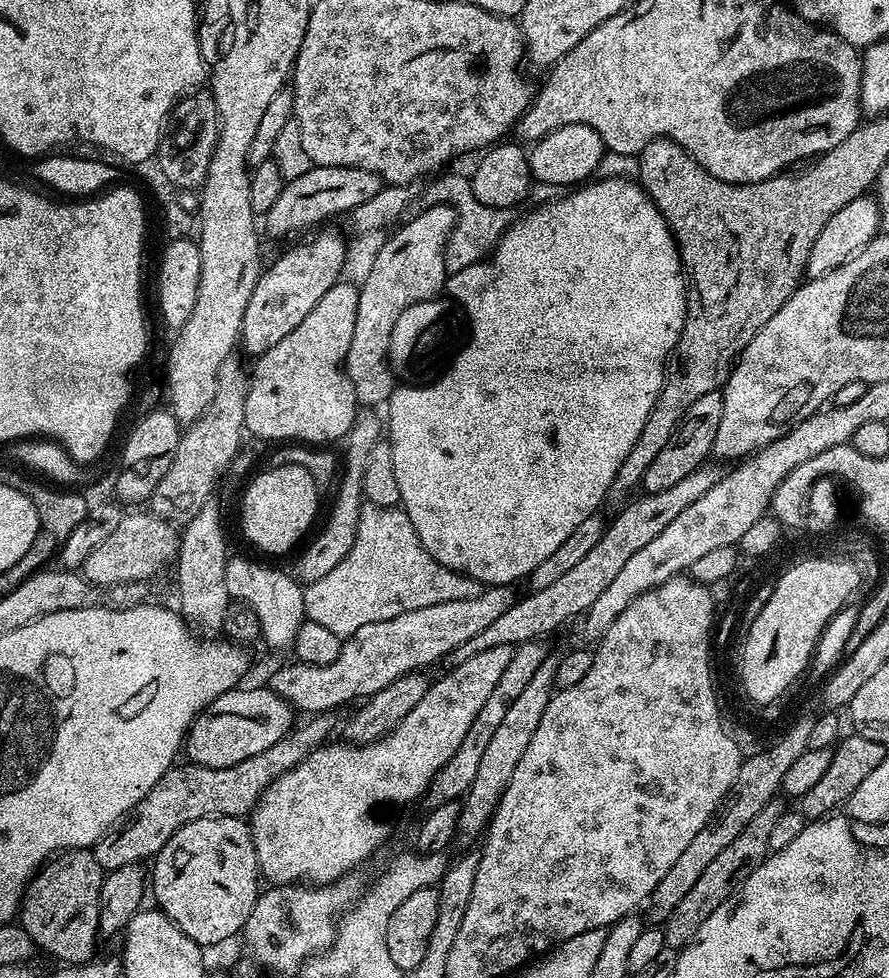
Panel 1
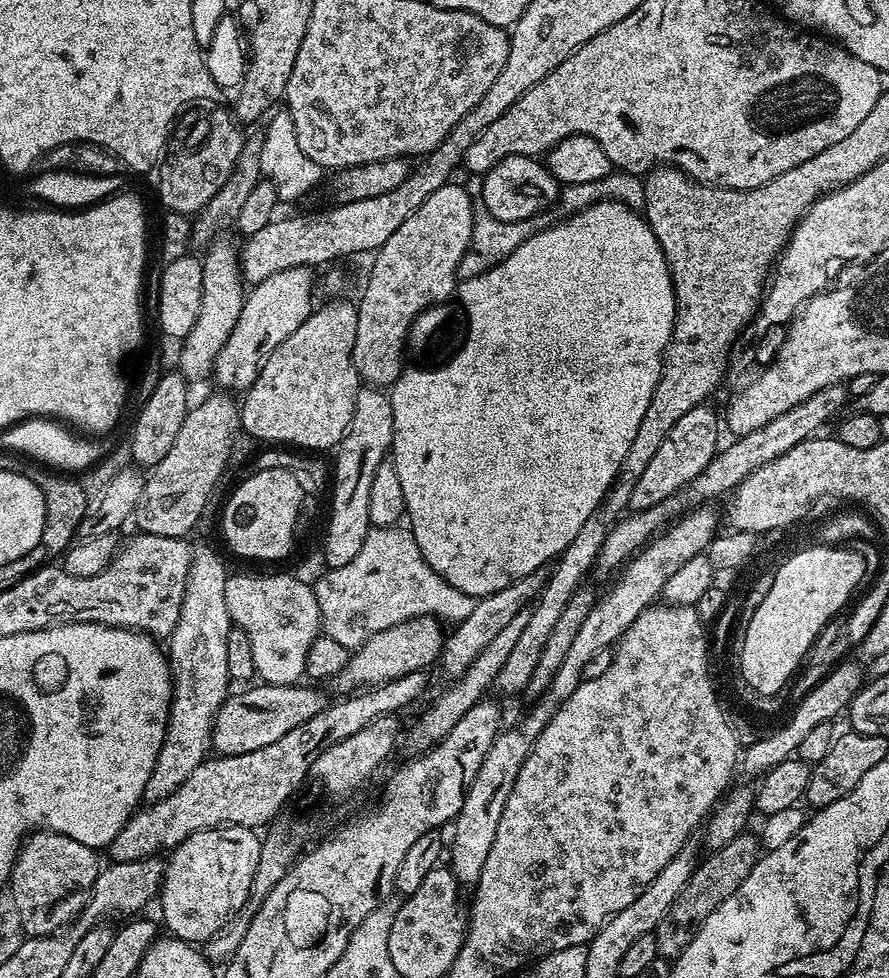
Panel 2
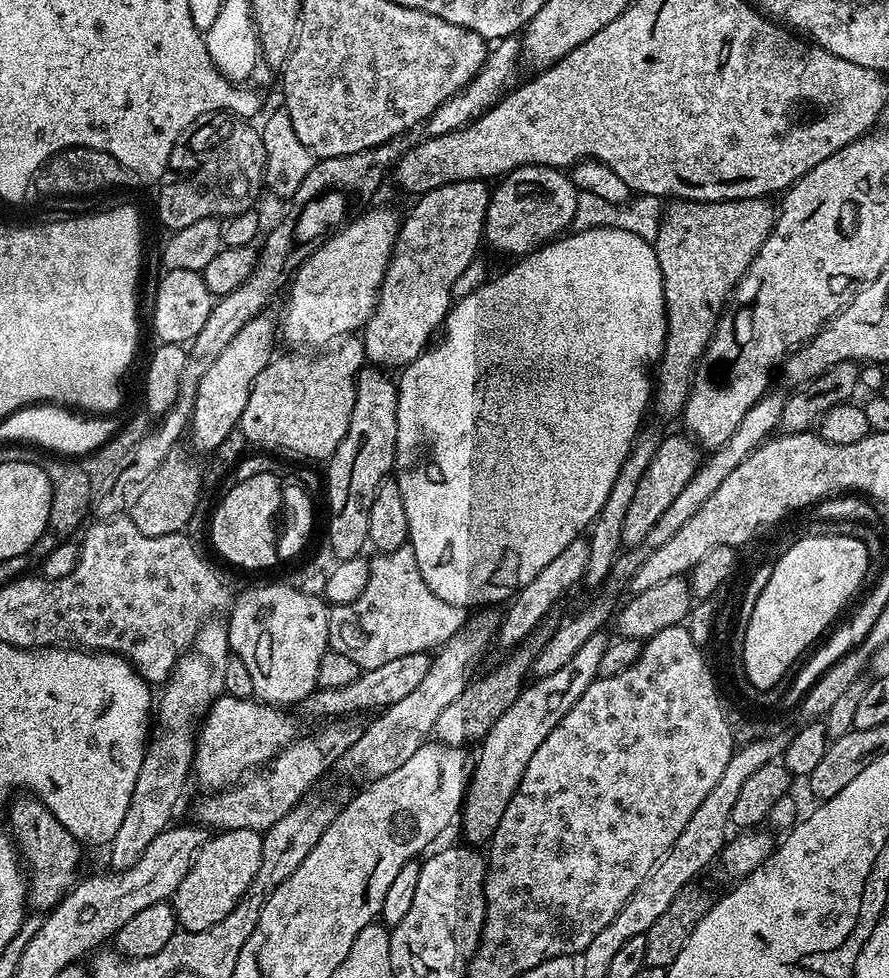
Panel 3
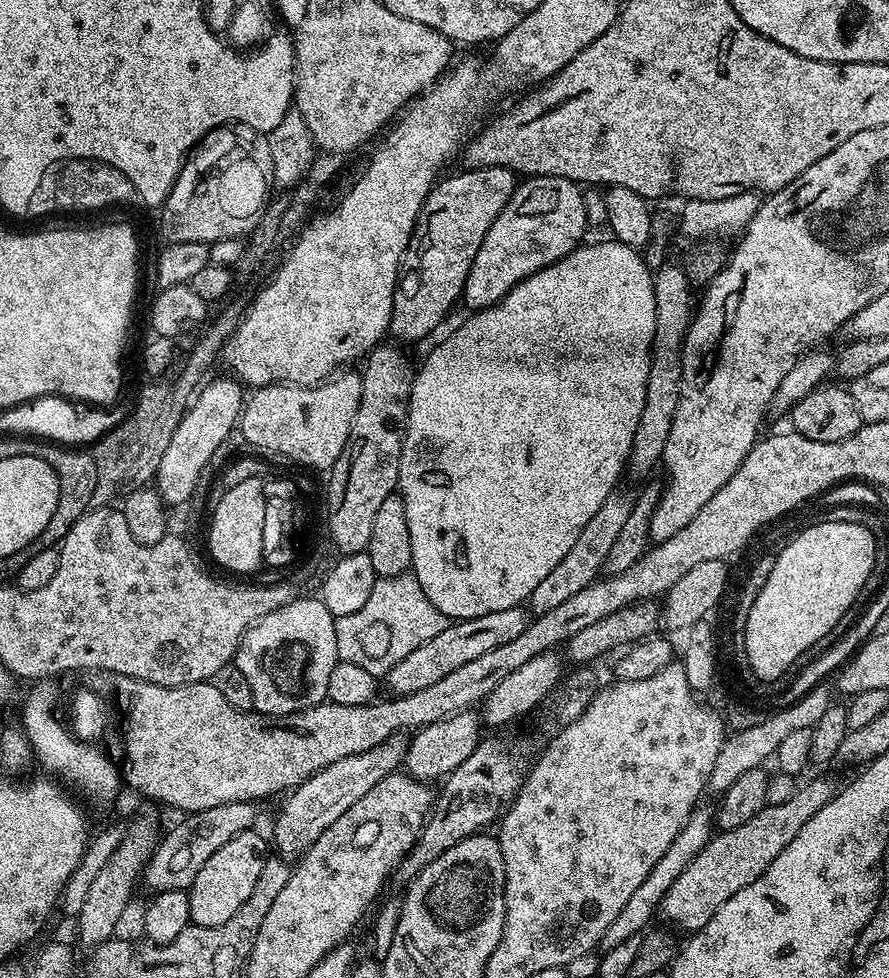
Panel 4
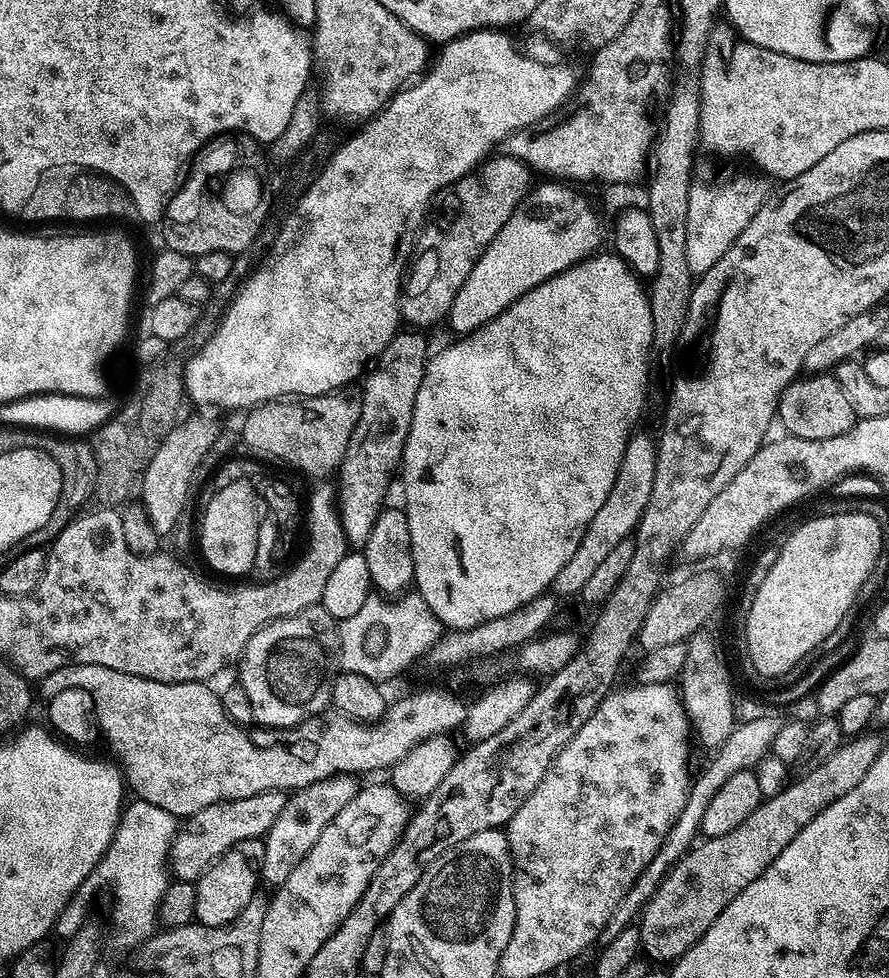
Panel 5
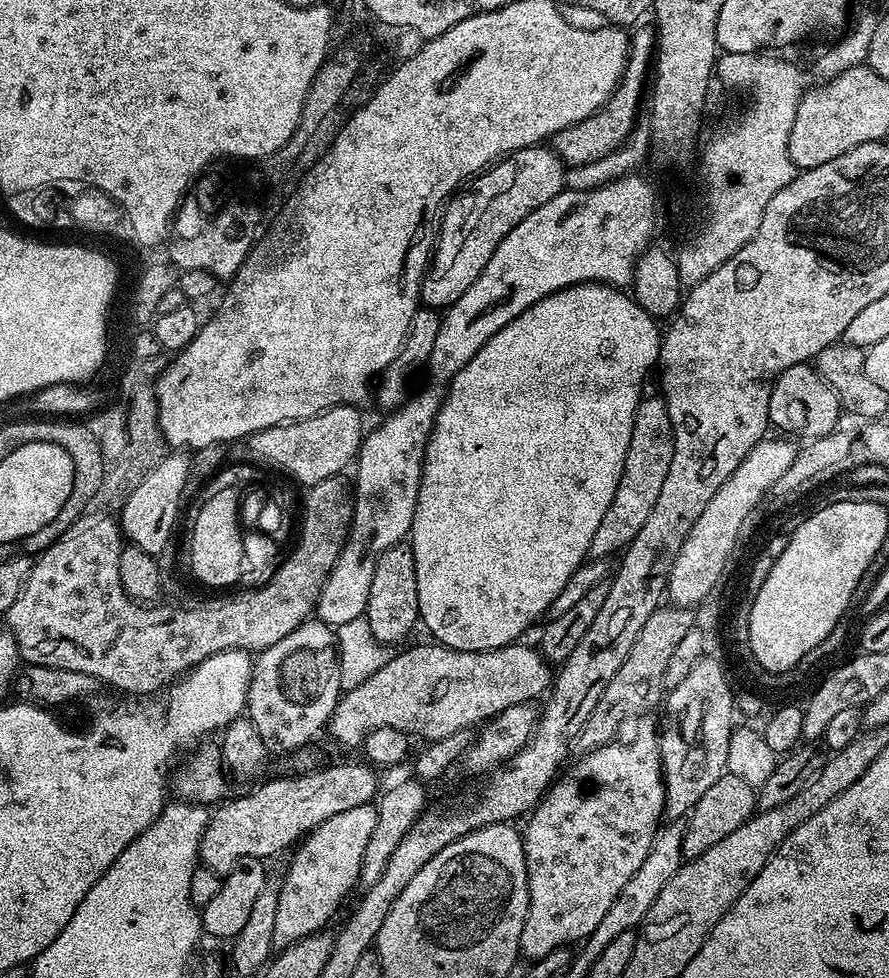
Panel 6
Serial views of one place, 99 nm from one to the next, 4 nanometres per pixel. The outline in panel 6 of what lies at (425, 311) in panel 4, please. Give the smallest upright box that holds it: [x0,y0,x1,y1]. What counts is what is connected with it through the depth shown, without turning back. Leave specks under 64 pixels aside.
[420,146,566,310]

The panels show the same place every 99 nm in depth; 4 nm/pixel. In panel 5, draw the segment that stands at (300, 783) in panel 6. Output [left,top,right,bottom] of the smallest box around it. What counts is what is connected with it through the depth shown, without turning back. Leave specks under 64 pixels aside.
[170,792,286,881]

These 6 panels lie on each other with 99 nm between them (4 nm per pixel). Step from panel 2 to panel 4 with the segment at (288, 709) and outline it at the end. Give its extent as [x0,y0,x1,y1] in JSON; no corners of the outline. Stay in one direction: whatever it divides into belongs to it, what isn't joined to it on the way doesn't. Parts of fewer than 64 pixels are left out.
[386,606,529,697]

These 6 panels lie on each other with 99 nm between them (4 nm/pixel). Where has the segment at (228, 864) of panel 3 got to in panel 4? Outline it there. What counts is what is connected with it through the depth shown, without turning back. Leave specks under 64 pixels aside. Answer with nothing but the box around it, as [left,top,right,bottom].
[186,830,270,926]

